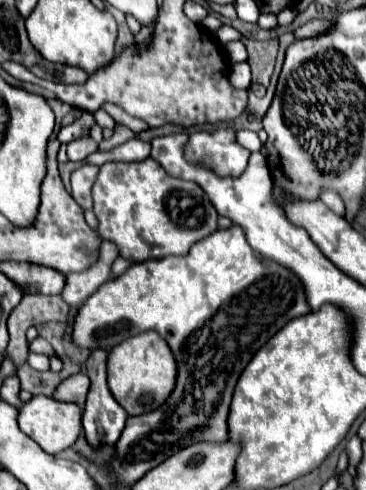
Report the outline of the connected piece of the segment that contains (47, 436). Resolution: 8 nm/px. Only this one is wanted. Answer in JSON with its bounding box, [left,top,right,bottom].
[18,395,82,455]

